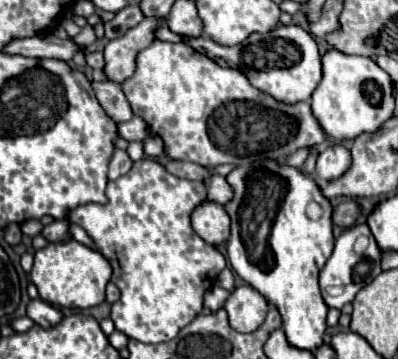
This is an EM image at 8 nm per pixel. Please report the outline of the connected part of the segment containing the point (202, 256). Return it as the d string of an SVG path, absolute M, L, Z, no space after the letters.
M139 159L133 161L133 167L123 177L107 183L107 203L85 203L69 211L67 219L81 225L87 235L95 241L97 249L105 255L105 259L113 267L111 281L119 287L121 297L111 307L111 319L115 323L115 329L125 333L131 339L137 339L141 343L163 343L171 341L199 311L203 309L203 295L207 289L211 289L217 281L217 275L225 269L227 261L225 257L205 243L191 227L191 213L193 209L205 201L207 189L201 181L189 181L171 175L161 163L153 159Z

